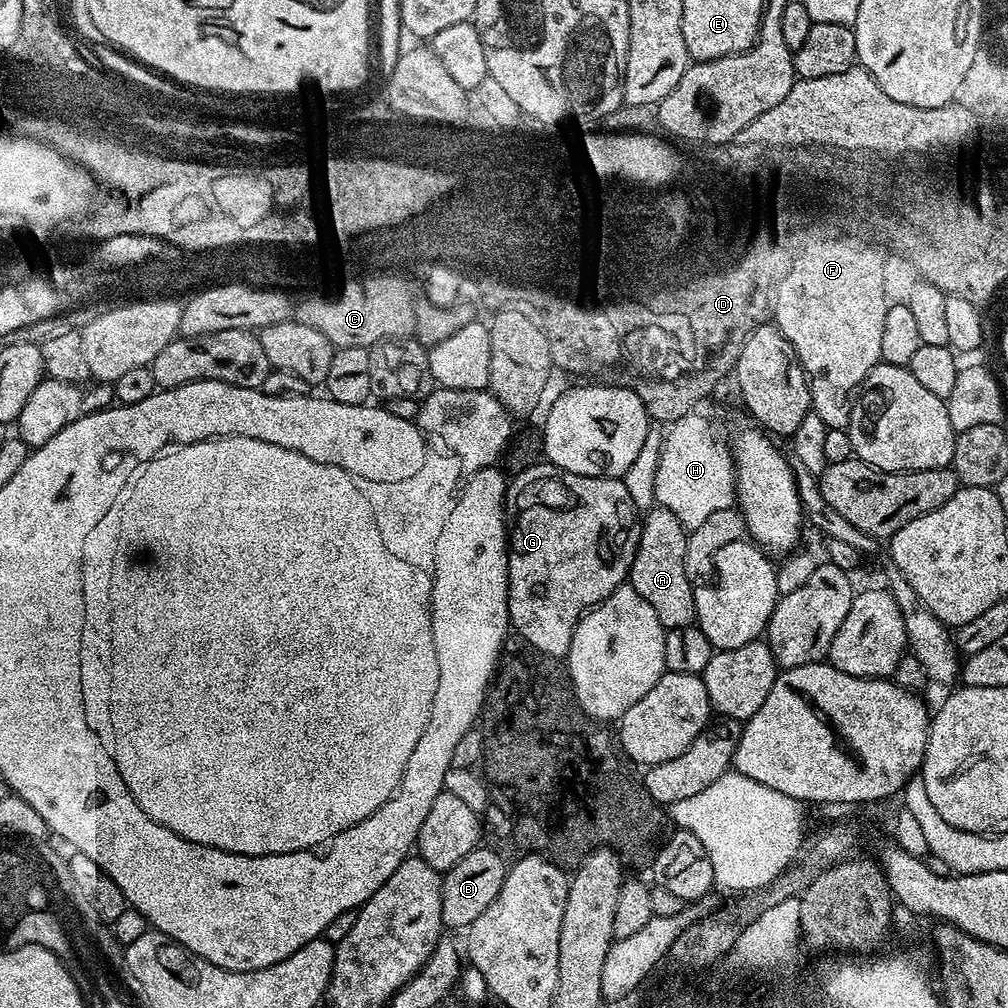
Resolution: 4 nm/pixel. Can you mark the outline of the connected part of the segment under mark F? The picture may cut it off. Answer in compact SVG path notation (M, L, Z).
M813 234L808 237L807 243L799 245L800 253L793 258L776 296L774 292L774 323L796 351L796 357L808 376L812 411L826 422L828 429L847 428L852 413L850 397L863 385L868 371L881 363L882 322L886 322L881 295L881 267L877 257L865 248L864 243L832 236L823 244L820 239L819 235Z

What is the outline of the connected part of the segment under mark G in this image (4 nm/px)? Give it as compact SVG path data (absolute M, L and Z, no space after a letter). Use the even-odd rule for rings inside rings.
M541 462L532 468L527 468L524 472L515 473L511 477L504 498L504 514L507 524L506 543L508 546L508 618L511 627L525 640L521 641L529 649L549 658L563 657L568 651L569 639L572 631L576 629L580 617L589 608L596 607L607 596L614 594L614 590L628 580L628 572L632 569L636 547L640 541L641 521L638 519L636 506L631 501L630 493L626 490L623 479L610 476L579 476L578 474L570 474L561 468L555 468L553 464Z

